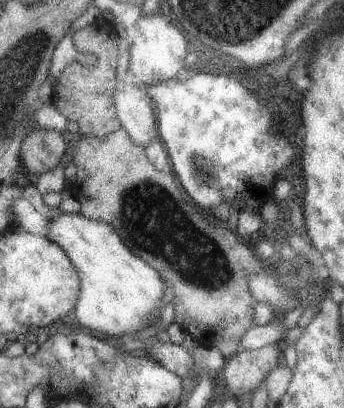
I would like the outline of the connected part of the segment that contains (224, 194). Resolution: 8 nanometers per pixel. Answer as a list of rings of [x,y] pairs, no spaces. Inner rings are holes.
[[[199,73],[183,81],[173,76],[167,81],[144,83],[142,89],[153,101],[158,139],[166,149],[171,172],[177,175],[181,187],[187,191],[187,197],[206,213],[216,214],[216,208],[221,203],[237,211],[251,209],[257,212],[263,201],[269,199],[277,175],[283,175],[281,169],[293,157],[287,141],[267,131],[271,117],[265,105],[249,93],[246,85],[229,75]]]

